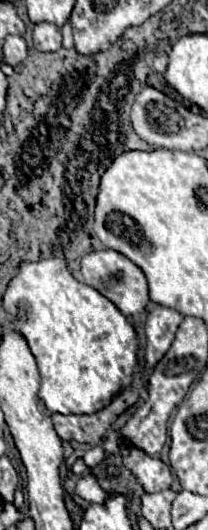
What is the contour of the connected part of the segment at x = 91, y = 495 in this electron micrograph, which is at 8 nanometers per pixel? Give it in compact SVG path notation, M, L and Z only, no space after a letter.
M89 472L87 476L79 478L77 480L77 488L75 488L75 494L87 502L97 502L101 504L105 500L105 490L97 484L97 478L93 476L93 472Z

